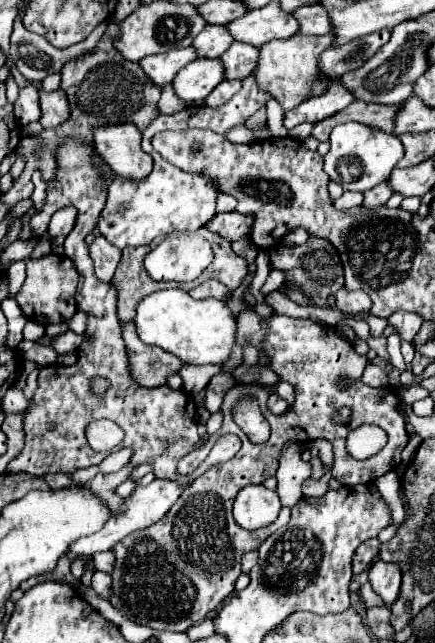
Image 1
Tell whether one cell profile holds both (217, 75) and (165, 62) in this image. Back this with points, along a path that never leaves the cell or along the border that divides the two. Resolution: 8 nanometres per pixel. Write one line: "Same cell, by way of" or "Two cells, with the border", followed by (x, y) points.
Two cells, with the border (171, 84), (175, 75), (196, 58)

